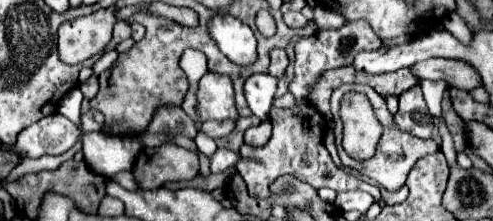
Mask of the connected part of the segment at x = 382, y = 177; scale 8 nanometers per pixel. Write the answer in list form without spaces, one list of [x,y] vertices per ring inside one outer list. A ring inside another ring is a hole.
[[[344,85],[344,87],[340,87],[340,89],[334,91],[330,103],[332,103],[330,107],[332,107],[332,121],[334,121],[334,131],[336,131],[336,133],[334,133],[334,135],[336,135],[336,146],[342,165],[344,165],[344,167],[352,167],[352,169],[356,169],[358,173],[362,173],[362,175],[374,179],[378,185],[382,185],[382,187],[388,189],[388,191],[398,191],[398,189],[404,185],[404,181],[406,181],[406,177],[408,177],[408,171],[416,165],[416,161],[422,159],[422,157],[426,157],[426,155],[430,155],[430,153],[436,153],[436,151],[438,151],[438,145],[436,145],[432,139],[420,139],[420,137],[414,137],[414,135],[410,135],[410,133],[406,133],[406,131],[400,131],[400,129],[392,127],[392,115],[390,115],[390,111],[386,109],[384,97],[378,95],[378,93],[374,93],[374,89],[370,89],[368,85]],[[346,91],[362,91],[362,93],[366,93],[368,99],[370,99],[370,103],[372,103],[372,107],[374,107],[376,117],[384,123],[384,133],[382,133],[382,137],[380,137],[380,141],[378,141],[378,149],[376,149],[376,155],[374,155],[372,159],[356,161],[356,159],[348,157],[348,155],[344,153],[344,149],[342,149],[343,123],[340,121],[340,117],[338,117],[338,105],[340,105],[340,99],[342,99],[342,95],[344,95]]]

